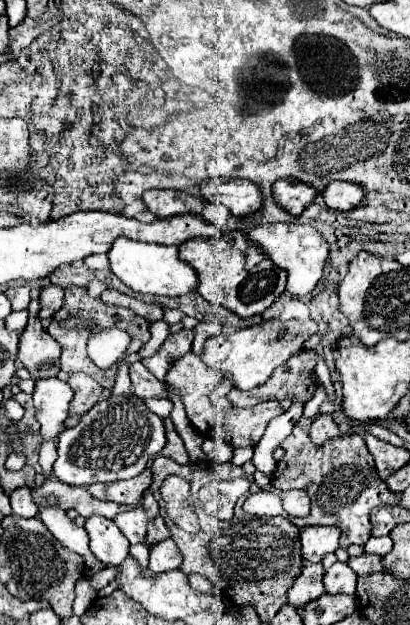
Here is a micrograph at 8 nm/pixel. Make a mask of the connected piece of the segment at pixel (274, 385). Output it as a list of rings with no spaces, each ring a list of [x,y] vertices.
[[[300,351],[294,359],[288,359],[286,365],[276,367],[270,379],[250,391],[232,389],[228,399],[234,407],[252,407],[268,399],[284,399],[286,395],[292,401],[308,401],[314,395],[314,383],[310,381],[310,373],[314,371],[318,355],[314,351]]]

